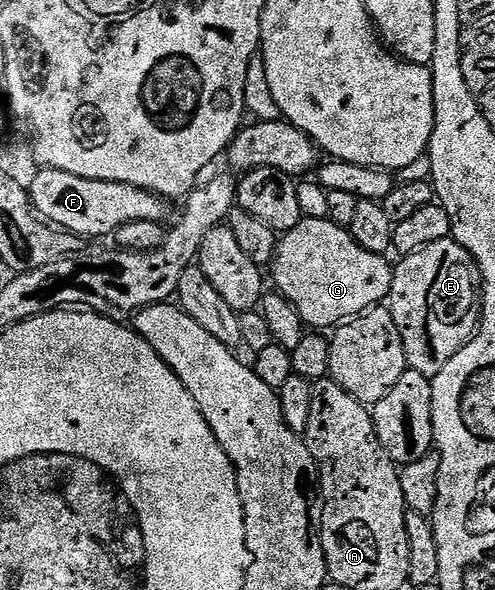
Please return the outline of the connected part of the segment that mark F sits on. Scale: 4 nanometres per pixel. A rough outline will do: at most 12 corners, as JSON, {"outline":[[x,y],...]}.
{"outline":[[39,168],[39,217],[83,239],[124,223],[162,221],[147,189]]}

